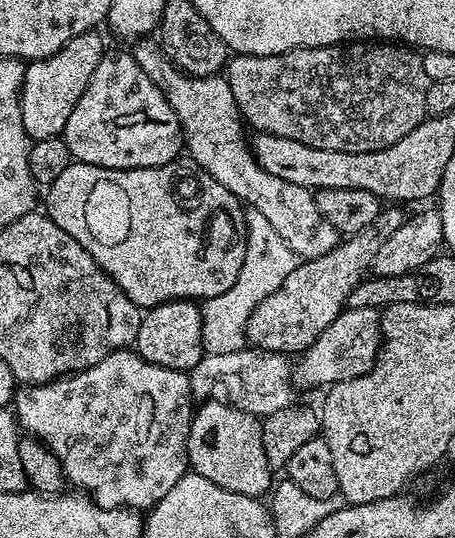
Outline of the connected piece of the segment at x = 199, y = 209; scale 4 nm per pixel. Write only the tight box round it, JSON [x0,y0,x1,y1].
[43,157,247,309]

